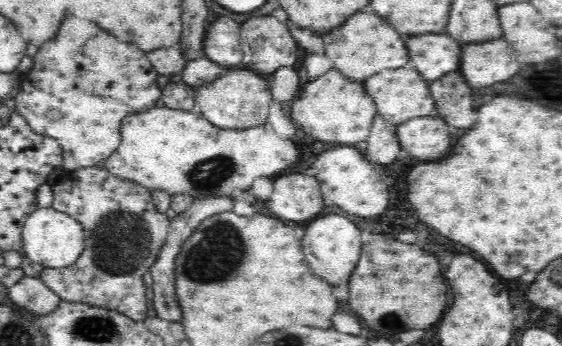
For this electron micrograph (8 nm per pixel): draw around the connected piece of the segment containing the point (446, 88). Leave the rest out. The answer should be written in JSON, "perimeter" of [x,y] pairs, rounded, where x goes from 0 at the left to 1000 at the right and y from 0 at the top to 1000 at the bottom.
{"perimeter":[[[813,199],[760,240],[776,329],[783,344],[801,367],[831,370],[842,358],[845,301],[838,251]]]}

